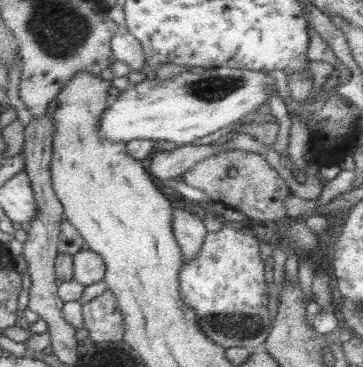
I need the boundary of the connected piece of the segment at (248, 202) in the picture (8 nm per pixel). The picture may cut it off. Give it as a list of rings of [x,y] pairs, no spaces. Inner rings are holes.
[[[240,149],[201,160],[183,174],[183,180],[202,190],[213,202],[243,212],[256,224],[285,218],[284,203],[292,196],[288,184],[261,154]]]

